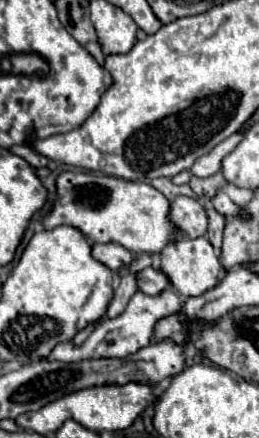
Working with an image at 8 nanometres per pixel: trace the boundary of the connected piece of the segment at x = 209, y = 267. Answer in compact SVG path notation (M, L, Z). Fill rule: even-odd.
M184 237L178 243L170 243L162 249L160 259L162 259L162 271L168 275L172 287L180 291L184 297L198 297L214 289L220 283L220 277L226 273L218 255L214 253L212 243L206 237L198 237L198 239Z

